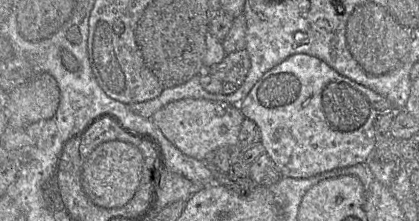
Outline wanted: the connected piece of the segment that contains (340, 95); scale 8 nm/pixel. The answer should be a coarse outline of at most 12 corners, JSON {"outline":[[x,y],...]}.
{"outline":[[291,55],[239,104],[282,177],[366,163],[397,111]]}

